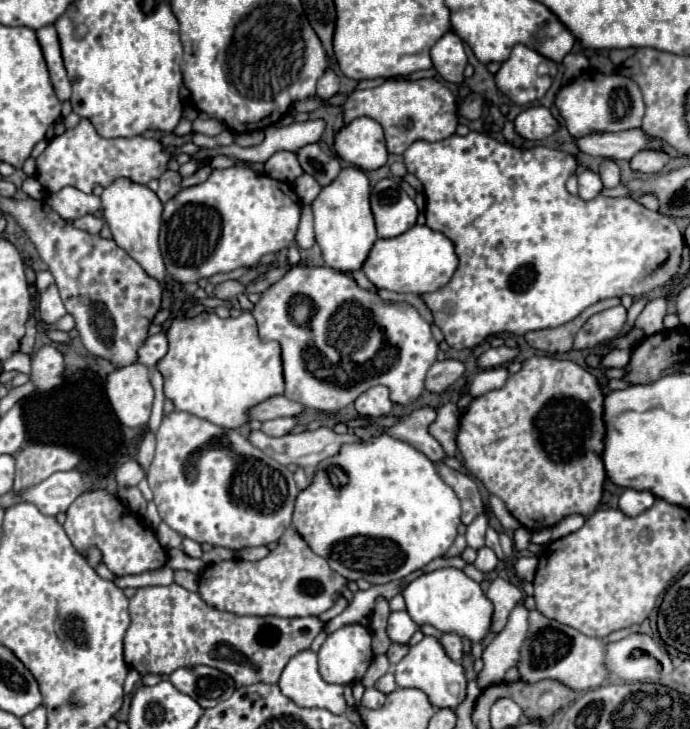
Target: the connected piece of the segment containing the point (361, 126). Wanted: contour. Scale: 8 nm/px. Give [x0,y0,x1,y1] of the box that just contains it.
[335,118,387,172]

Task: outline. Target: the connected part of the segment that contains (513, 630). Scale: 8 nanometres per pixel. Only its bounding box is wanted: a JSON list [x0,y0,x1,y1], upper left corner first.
[477,604,527,690]

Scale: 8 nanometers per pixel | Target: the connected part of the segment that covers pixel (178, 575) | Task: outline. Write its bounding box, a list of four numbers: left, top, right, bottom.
[175,570,197,592]

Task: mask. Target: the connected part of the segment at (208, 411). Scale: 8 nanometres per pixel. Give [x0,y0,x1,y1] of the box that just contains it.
[157,312,283,428]

